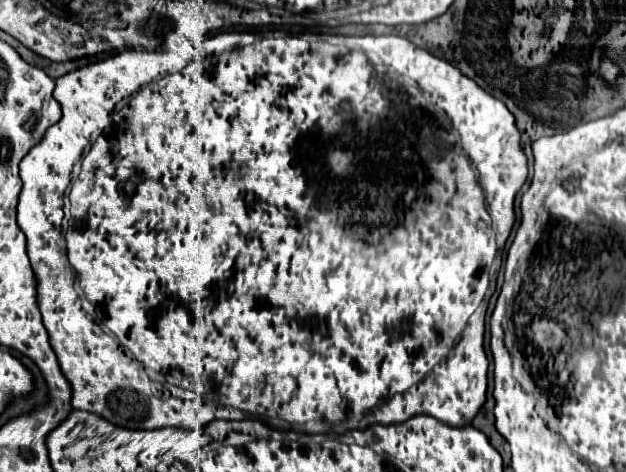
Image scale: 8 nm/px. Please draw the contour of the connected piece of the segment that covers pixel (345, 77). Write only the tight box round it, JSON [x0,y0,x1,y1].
[17,24,528,434]

